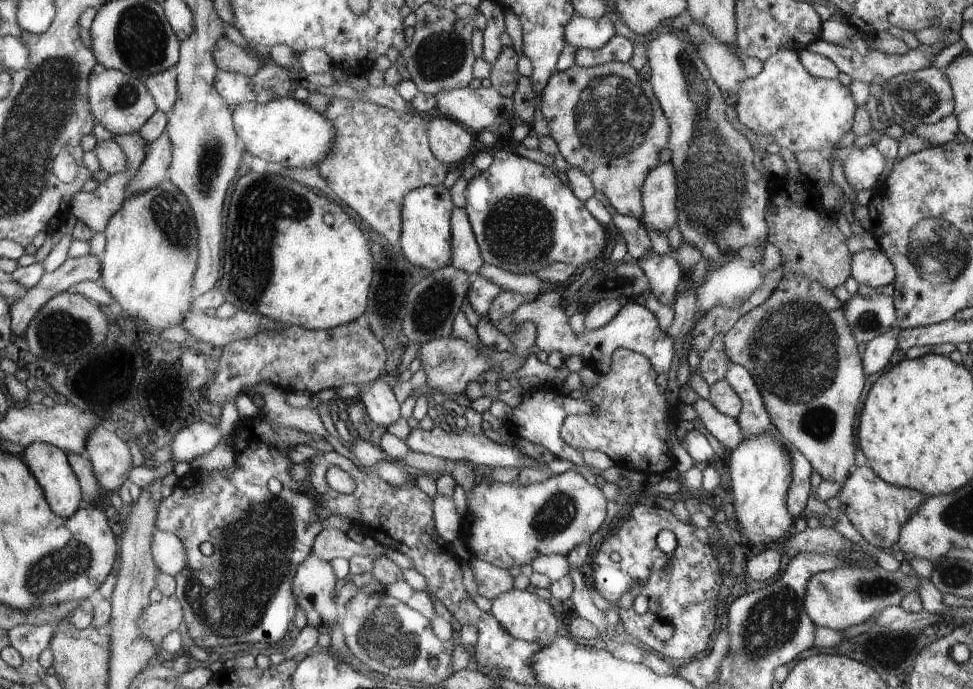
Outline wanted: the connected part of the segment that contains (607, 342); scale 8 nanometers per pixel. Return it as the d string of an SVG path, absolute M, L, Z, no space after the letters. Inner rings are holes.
M556 291L545 292L531 302L523 302L513 311L512 318L516 324L524 321L536 324L536 344L534 344L536 348L548 354L560 352L566 359L571 356L580 356L585 366L591 367L598 375L610 372L615 351L626 349L647 356L656 374L661 374L663 378L668 375L670 366L674 362L674 344L666 330L662 330L658 324L656 315L647 307L637 303L627 303L620 308L620 312L611 322L608 322L607 326L596 330L585 329L582 333L576 334L571 329L568 317L559 304L560 299L561 294Z

